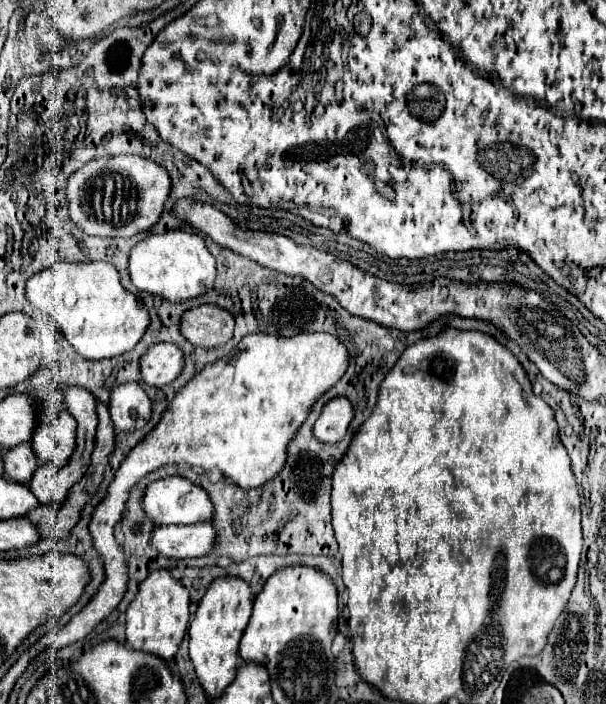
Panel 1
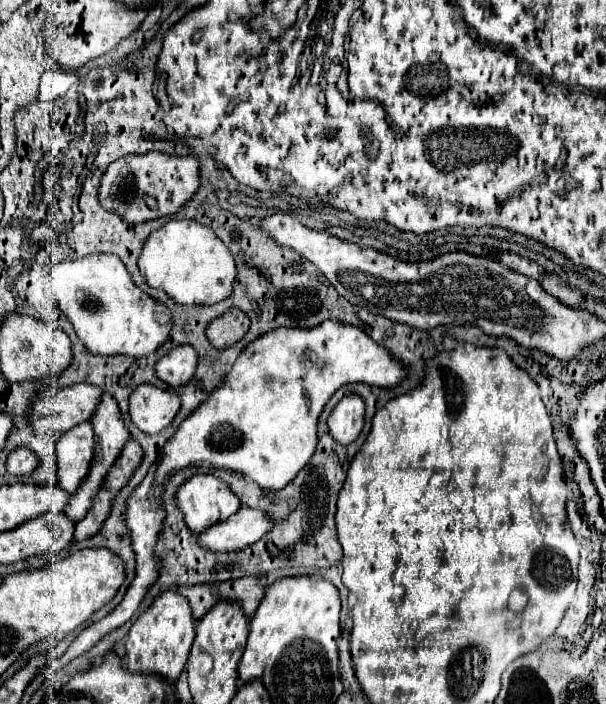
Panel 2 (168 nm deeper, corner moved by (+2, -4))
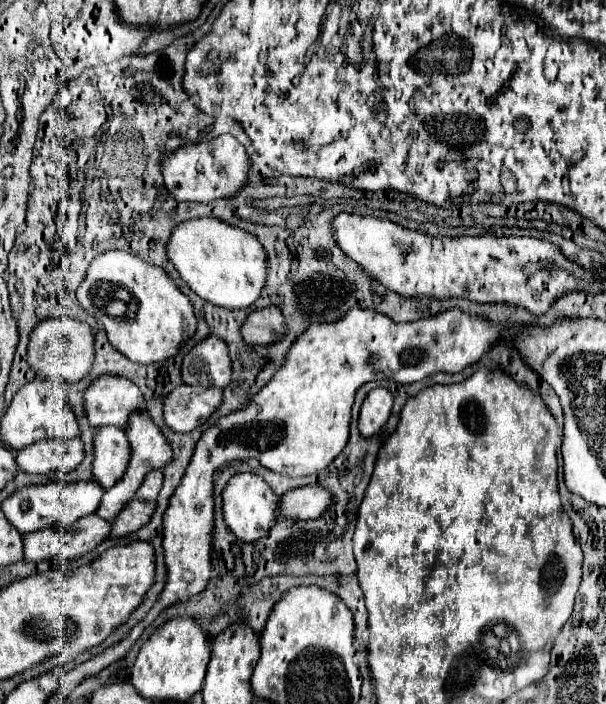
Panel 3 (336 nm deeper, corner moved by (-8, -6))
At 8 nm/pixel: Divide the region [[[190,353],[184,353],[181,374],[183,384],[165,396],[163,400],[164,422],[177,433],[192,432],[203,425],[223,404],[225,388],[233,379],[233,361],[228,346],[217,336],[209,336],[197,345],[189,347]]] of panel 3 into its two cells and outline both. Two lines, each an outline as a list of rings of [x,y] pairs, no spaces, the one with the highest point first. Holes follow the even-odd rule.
[[[209,336],[189,350],[181,364],[183,384],[228,388],[233,379],[233,361],[224,340]]]
[[[182,384],[163,400],[164,422],[177,433],[192,432],[223,404],[225,390]]]

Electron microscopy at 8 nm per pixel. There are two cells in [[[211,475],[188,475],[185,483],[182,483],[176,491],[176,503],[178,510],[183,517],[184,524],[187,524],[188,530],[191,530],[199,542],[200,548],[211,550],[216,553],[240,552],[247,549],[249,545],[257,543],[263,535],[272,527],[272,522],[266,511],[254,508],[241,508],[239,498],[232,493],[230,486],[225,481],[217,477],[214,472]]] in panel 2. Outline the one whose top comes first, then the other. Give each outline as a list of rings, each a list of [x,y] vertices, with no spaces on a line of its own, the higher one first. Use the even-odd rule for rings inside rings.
[[[214,472],[210,473],[211,475],[194,475],[194,477],[191,474],[188,475],[186,482],[182,483],[176,491],[178,510],[184,524],[187,524],[188,530],[194,534],[203,532],[204,529],[219,521],[227,520],[241,508],[239,498],[232,493],[230,486]]]
[[[240,508],[227,520],[195,533],[200,548],[216,553],[240,552],[257,543],[272,527],[266,511]]]

